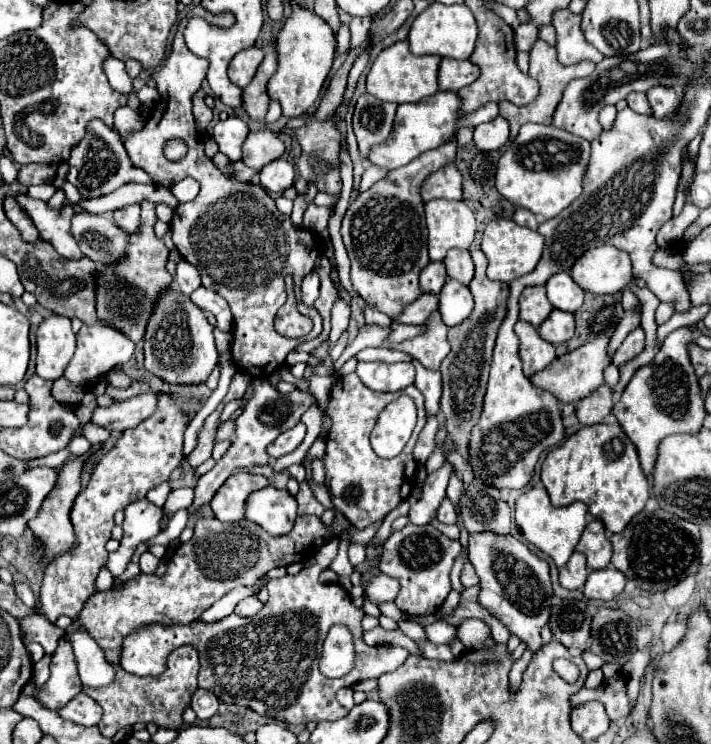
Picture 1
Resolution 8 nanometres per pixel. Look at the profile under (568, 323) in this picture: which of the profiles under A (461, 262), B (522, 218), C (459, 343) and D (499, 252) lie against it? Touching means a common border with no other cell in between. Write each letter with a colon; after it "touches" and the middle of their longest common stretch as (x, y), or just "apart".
A: apart
B: apart
C: apart
D: apart

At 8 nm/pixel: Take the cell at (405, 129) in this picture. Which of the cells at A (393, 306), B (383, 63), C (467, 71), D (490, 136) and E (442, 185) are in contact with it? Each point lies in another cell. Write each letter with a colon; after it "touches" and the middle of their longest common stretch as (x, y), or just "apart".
A: touches (421, 154)
B: touches (418, 100)
C: touches (448, 90)
D: touches (486, 122)
E: apart

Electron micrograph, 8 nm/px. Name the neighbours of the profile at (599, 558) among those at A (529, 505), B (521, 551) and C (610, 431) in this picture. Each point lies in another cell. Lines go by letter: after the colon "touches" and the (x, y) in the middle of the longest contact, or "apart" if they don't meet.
A: touches (581, 534)
B: apart
C: touches (602, 523)

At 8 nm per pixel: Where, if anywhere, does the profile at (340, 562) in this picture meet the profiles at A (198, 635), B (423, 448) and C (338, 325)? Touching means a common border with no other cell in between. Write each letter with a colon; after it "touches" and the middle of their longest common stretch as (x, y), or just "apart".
A: touches (343, 587)
B: apart
C: apart

